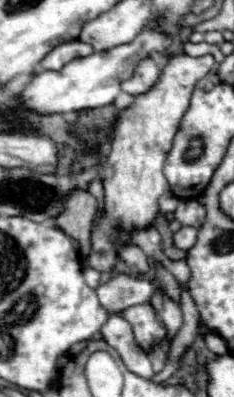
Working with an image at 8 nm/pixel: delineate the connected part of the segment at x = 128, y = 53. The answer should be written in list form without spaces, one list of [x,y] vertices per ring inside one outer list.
[[[148,22],[142,32],[136,36],[134,42],[116,46],[112,50],[94,52],[90,56],[84,56],[80,60],[68,62],[62,70],[56,72],[38,72],[32,82],[20,92],[22,108],[26,112],[34,114],[64,114],[74,110],[90,110],[90,108],[104,108],[114,102],[114,98],[120,94],[122,80],[130,78],[136,64],[146,58],[150,52],[162,52],[170,44],[170,38],[156,32],[156,22]]]

